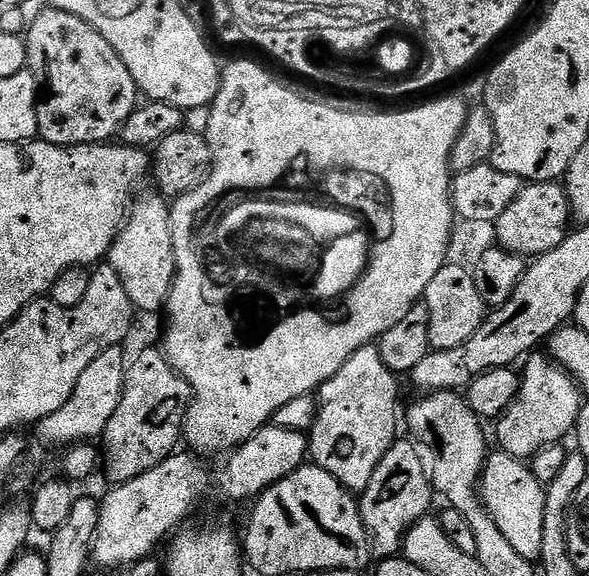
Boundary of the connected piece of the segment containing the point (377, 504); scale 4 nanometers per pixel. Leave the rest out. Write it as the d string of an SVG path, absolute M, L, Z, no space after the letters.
M394 442L384 453L384 461L376 465L368 489L361 492L360 506L370 550L379 560L393 559L401 552L406 535L421 519L431 514L430 506L436 500L436 492L424 473L424 465L416 453L413 442Z

